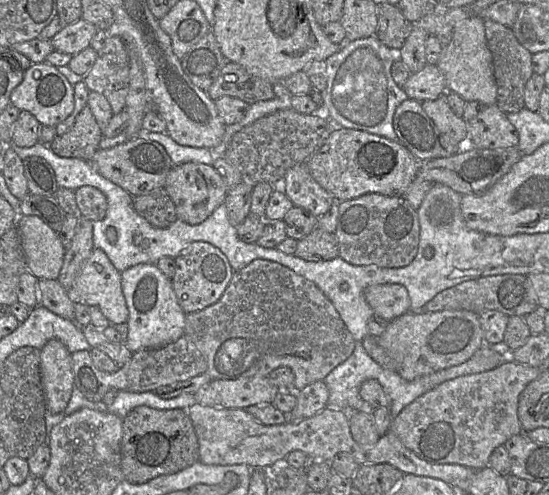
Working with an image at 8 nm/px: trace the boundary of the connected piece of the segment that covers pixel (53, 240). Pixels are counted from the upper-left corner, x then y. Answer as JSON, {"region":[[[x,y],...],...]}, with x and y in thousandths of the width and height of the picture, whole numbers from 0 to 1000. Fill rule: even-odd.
{"region":[[[33,434],[29,457],[38,479],[47,543],[71,566],[104,566],[120,503],[106,471],[67,436]]]}

